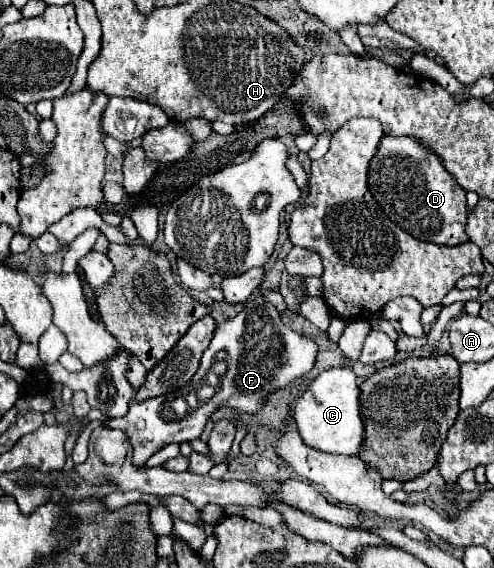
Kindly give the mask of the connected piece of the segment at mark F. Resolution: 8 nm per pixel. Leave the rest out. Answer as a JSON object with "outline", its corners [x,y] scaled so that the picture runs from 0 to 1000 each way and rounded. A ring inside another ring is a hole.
{"outline":[[[520,521],[520,528],[500,535],[472,563],[460,563],[439,574],[439,581],[427,595],[427,606],[407,630],[407,644],[383,676],[374,676],[370,683],[362,683],[346,694],[322,697],[322,701],[302,701],[298,708],[269,704],[257,732],[221,736],[221,739],[213,739],[213,750],[241,754],[261,768],[261,778],[269,785],[269,813],[273,813],[273,820],[289,820],[302,810],[302,803],[322,796],[330,785],[338,785],[346,778],[366,782],[366,778],[383,778],[383,775],[403,771],[415,746],[423,743],[431,725],[439,725],[443,718],[472,718],[472,722],[500,725],[500,729],[528,725],[545,694],[581,683],[593,669],[617,662],[634,648],[638,630],[642,630],[642,616],[646,613],[630,595],[601,588],[569,560],[569,553],[561,549],[561,542],[553,535],[536,532],[532,521]]]}

